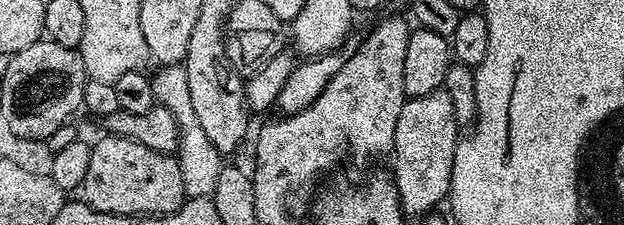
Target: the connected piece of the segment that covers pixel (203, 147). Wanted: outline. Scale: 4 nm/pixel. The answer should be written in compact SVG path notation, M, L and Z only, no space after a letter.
M183 63L165 64L155 69L156 76L151 77L152 89L156 95L156 104L170 110L180 127L180 142L178 145L178 159L182 170L182 186L185 197L211 197L218 174L222 167L222 154L206 138L206 130L198 126L198 114L194 114L194 102L190 102L190 78L186 78Z

